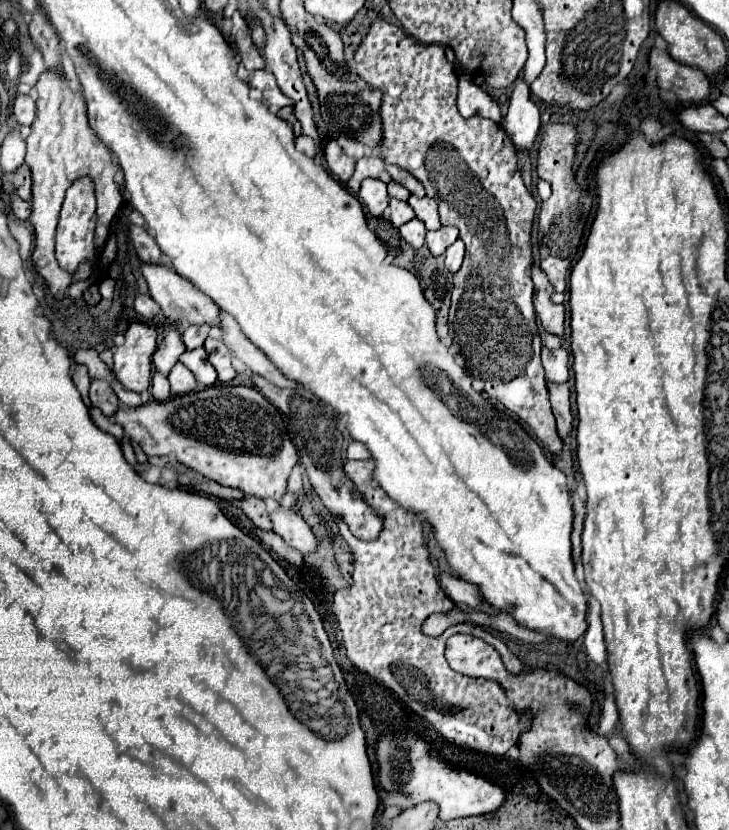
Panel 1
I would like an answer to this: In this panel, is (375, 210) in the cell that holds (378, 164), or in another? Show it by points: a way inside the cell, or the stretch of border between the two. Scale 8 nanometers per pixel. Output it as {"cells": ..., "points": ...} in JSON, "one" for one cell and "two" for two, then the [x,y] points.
{"cells":"two","points":[[358,197],[361,188],[361,183],[365,179],[377,178],[378,180],[385,182],[387,185]]}

